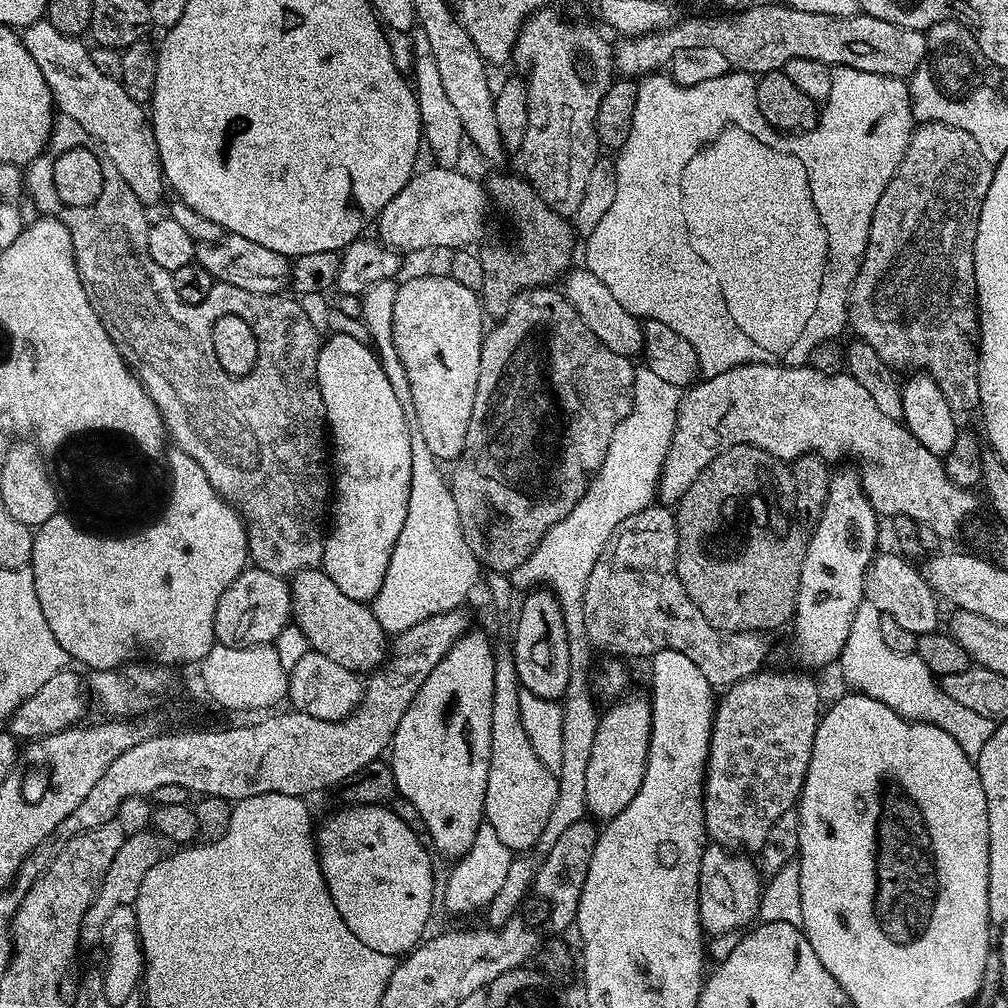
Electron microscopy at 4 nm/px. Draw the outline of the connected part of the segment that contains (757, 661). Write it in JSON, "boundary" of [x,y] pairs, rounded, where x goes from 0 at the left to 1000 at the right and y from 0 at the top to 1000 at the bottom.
{"boundary":[[[644,502],[639,504],[633,510],[625,510],[625,514],[621,514],[621,518],[617,518],[609,526],[609,530],[605,534],[605,538],[597,546],[597,550],[593,554],[593,558],[589,558],[589,565],[585,565],[585,577],[581,577],[581,589],[579,590],[579,612],[581,613],[581,629],[583,630],[583,638],[588,644],[603,647],[599,649],[606,649],[611,653],[624,653],[623,651],[639,651],[639,653],[645,653],[653,645],[673,645],[673,649],[681,649],[681,653],[685,653],[685,657],[688,657],[688,661],[692,661],[692,665],[696,668],[702,676],[705,677],[711,684],[718,685],[723,681],[731,679],[734,675],[739,675],[744,673],[749,667],[755,666],[759,662],[758,654],[762,651],[762,634],[763,632],[757,627],[718,627],[715,623],[709,623],[704,617],[700,617],[700,613],[693,607],[688,601],[687,594],[681,589],[681,585],[677,581],[677,577],[673,573],[671,568],[671,543],[673,542],[673,526],[671,525],[671,513],[669,511],[668,505],[663,502]]]}

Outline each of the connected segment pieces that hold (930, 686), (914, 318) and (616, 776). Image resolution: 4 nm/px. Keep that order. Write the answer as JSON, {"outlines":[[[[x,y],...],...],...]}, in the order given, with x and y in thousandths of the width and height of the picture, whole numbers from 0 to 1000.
{"outlines":[[[[856,595],[851,601],[851,609],[847,609],[847,617],[843,617],[843,630],[839,632],[839,641],[835,641],[835,649],[831,656],[831,664],[833,663],[834,669],[837,670],[838,677],[845,679],[843,681],[845,687],[853,687],[883,700],[883,704],[887,704],[897,714],[926,718],[938,724],[938,728],[942,728],[942,732],[950,736],[955,746],[967,754],[982,732],[986,721],[985,714],[974,712],[974,708],[966,708],[966,704],[953,700],[950,696],[946,696],[946,692],[942,692],[942,688],[934,687],[930,672],[925,670],[925,666],[921,664],[919,657],[915,657],[915,653],[911,653],[908,649],[903,651],[887,649],[887,645],[883,645],[883,641],[879,641],[879,637],[875,634],[874,610],[875,608],[862,595]]],[[[923,121],[922,123],[910,122],[905,128],[905,140],[901,142],[899,153],[895,157],[895,161],[891,165],[891,169],[887,173],[887,177],[883,177],[883,181],[879,185],[879,188],[875,188],[875,196],[871,196],[871,204],[867,204],[867,216],[863,220],[863,232],[861,233],[861,243],[857,249],[857,255],[853,261],[851,272],[845,281],[845,287],[841,289],[841,319],[840,324],[845,325],[845,333],[851,337],[863,339],[863,343],[867,343],[867,347],[871,347],[871,351],[875,355],[875,359],[879,359],[887,367],[893,365],[905,365],[901,367],[912,367],[914,370],[927,375],[927,379],[931,379],[931,387],[935,387],[935,391],[938,395],[938,399],[942,399],[944,408],[949,411],[955,409],[967,410],[972,404],[972,392],[970,391],[970,359],[972,358],[972,311],[968,304],[968,273],[966,272],[966,240],[967,233],[970,232],[971,213],[974,211],[974,200],[978,196],[978,188],[982,188],[984,179],[985,164],[978,161],[978,157],[974,157],[974,149],[970,149],[970,141],[966,141],[966,137],[962,137],[962,133],[958,133],[958,129],[950,129],[946,125],[938,125],[931,121]]],[[[616,689],[610,696],[604,697],[607,699],[603,703],[598,703],[593,728],[589,728],[589,741],[585,743],[585,757],[581,760],[582,809],[595,815],[609,813],[621,804],[621,800],[625,800],[625,792],[633,788],[633,780],[637,780],[637,772],[641,768],[647,695],[642,689],[623,689]]]]}

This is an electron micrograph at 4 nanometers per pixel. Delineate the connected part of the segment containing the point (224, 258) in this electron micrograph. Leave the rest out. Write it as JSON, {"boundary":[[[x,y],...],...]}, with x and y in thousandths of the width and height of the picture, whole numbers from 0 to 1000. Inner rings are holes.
{"boundary":[[[231,230],[223,232],[220,237],[211,242],[197,243],[194,248],[193,261],[208,268],[211,279],[236,284],[236,288],[248,288],[248,292],[279,293],[287,285],[290,277],[290,258],[287,255],[276,252],[276,248],[267,248],[265,244],[259,244],[257,240],[252,240],[248,236],[240,236],[240,232]]]}

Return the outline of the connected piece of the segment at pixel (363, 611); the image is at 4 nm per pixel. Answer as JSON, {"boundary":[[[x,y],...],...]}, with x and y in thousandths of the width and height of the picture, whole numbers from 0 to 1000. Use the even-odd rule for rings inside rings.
{"boundary":[[[317,563],[300,565],[289,572],[292,619],[306,635],[306,642],[323,649],[335,661],[354,669],[368,669],[380,660],[387,647],[387,631],[362,596],[343,593]]]}

